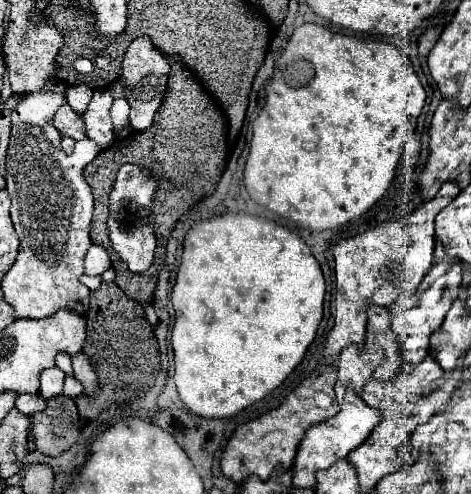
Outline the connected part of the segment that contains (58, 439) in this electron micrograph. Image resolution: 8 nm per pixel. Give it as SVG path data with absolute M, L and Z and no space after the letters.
M59 395L47 401L47 409L31 415L31 433L39 453L59 457L67 451L79 435L81 419L77 415L75 401Z

